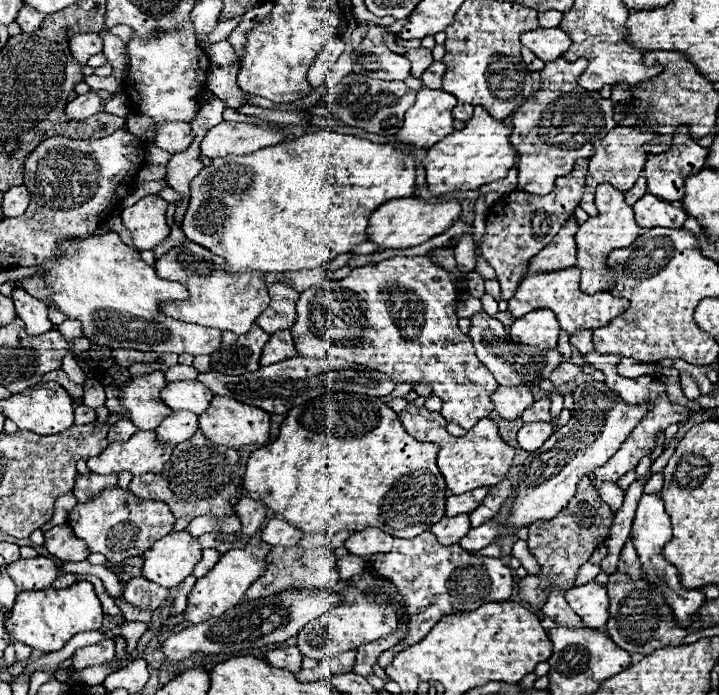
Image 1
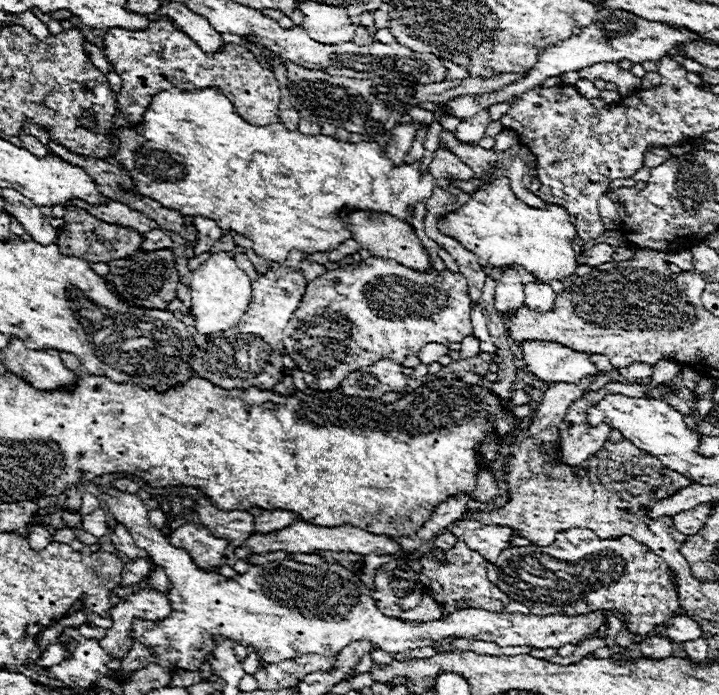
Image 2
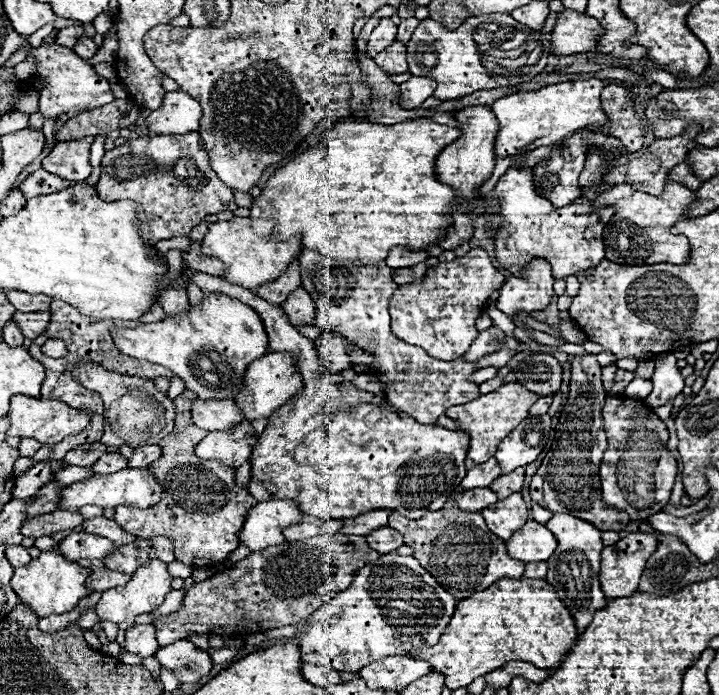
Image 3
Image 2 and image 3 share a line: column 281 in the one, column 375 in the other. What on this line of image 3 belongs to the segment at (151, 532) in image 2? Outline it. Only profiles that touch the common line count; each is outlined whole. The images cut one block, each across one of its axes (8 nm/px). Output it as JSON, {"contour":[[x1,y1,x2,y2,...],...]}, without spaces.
{"contour":[[396,552,380,556,376,562,370,562,368,566,358,570,350,588,342,590,326,606,308,616,306,622,300,622,302,632,298,634,298,638,300,638,302,662,316,666,320,664,332,666,338,672,358,672,360,668,378,662,386,656,408,656,412,648,434,646,434,642,438,642,438,638,450,624,456,604,458,600,452,594,448,594,420,566,420,562,414,556,400,556]]}

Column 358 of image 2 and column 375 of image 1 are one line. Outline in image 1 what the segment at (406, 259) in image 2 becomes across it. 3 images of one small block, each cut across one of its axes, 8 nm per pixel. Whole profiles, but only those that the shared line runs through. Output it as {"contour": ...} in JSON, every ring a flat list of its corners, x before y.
{"contour":[[398,198,394,202,384,202,378,210,374,210,366,234,370,242,378,244,378,250,414,248,430,240,432,236,446,232,458,220,458,214,460,214,460,204,456,200,432,206,422,198]]}

